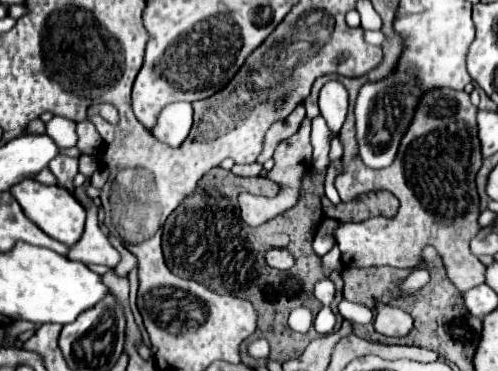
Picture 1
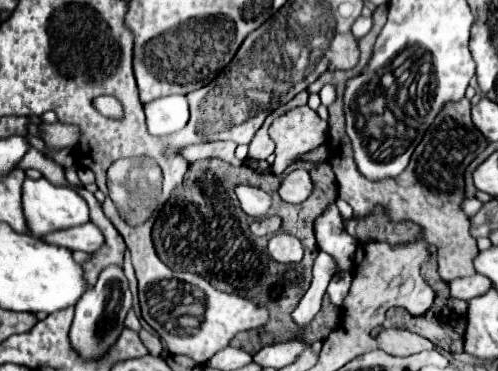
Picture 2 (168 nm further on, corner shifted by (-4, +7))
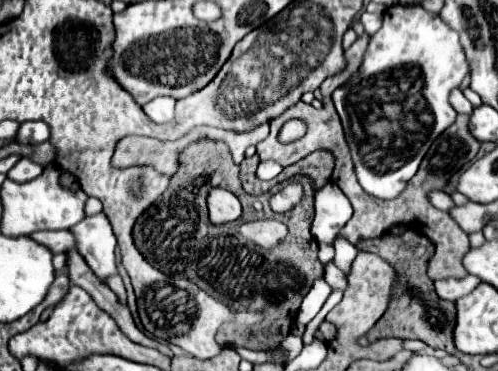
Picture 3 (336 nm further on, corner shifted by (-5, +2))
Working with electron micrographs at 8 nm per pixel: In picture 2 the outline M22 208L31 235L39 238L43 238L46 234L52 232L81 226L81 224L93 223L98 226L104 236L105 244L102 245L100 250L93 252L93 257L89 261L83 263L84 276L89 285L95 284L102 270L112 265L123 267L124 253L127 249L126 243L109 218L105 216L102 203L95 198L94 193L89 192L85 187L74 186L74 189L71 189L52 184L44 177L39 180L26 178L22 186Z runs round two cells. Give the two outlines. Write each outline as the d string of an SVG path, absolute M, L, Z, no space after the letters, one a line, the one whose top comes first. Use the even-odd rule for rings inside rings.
M26 178L22 186L22 208L26 225L29 226L31 235L43 238L52 232L67 230L73 226L89 223L89 207L82 196L74 189L52 184L47 178L39 180Z
M74 186L74 190L88 203L89 223L96 224L105 239L105 244L102 245L102 248L93 252L93 257L83 263L86 281L93 286L102 270L112 265L123 267L124 253L127 247L118 230L116 230L109 218L105 216L102 210L102 203L95 198L95 194L86 190L85 187Z

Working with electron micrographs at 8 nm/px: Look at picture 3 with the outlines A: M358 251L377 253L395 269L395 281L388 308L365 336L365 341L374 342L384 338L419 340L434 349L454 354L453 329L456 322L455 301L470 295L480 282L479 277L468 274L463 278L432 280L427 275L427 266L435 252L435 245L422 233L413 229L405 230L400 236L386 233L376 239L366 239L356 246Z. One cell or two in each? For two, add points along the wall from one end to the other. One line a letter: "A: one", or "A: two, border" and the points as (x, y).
A: two, border (434, 280), (433, 287), (436, 294), (441, 298), (454, 302)

